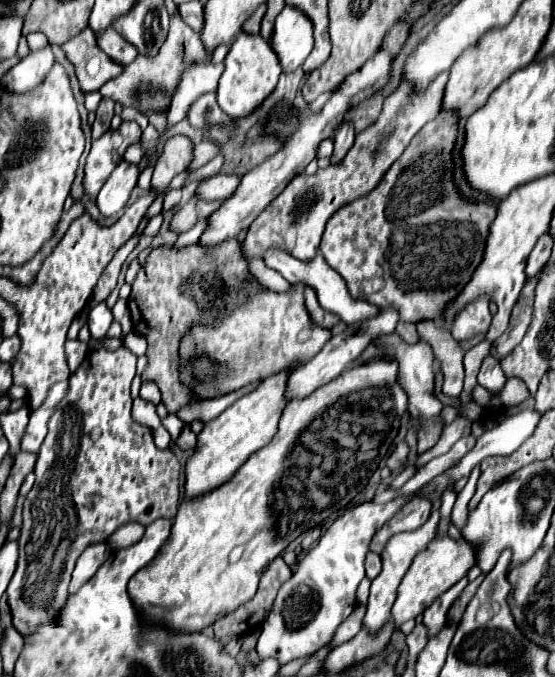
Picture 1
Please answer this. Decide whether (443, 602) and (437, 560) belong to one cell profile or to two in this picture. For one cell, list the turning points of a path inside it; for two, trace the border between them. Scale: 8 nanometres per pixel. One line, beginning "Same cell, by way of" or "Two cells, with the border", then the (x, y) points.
Two cells, with the border (423, 614), (425, 609), (439, 595), (448, 591), (449, 587), (452, 587), (459, 579), (467, 576)

